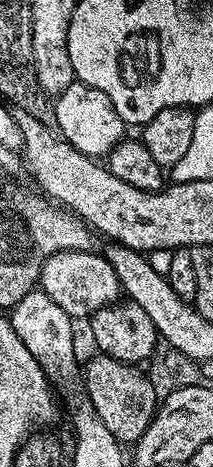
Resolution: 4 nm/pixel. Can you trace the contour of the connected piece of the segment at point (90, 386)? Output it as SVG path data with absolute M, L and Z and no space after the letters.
M96 353L88 367L86 363L83 368L82 387L88 392L90 401L94 401L94 409L98 417L102 417L102 425L106 425L106 429L110 429L122 445L135 445L156 416L158 396L154 393L154 385L150 385L147 374L139 366Z

